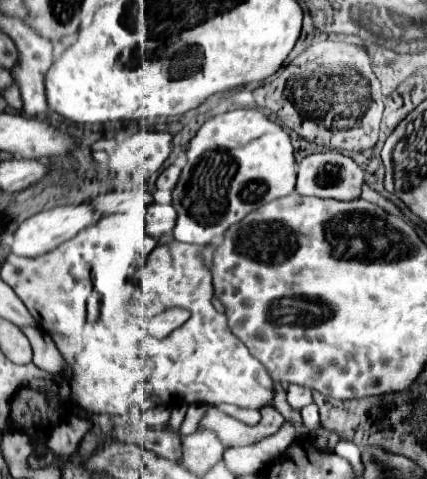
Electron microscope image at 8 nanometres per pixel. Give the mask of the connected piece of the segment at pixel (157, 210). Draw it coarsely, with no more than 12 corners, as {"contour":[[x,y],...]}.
{"contour":[[153,204],[147,226],[153,238],[173,230],[177,212],[171,204]]}

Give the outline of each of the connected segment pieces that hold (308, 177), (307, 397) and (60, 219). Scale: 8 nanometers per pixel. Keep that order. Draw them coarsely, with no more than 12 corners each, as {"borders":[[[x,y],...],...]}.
{"borders":[[[337,150],[301,160],[297,192],[355,200],[363,168]],[[289,386],[287,400],[301,410],[313,402],[311,390],[303,386]],[[87,204],[25,220],[11,252],[41,256],[99,222]]]}

